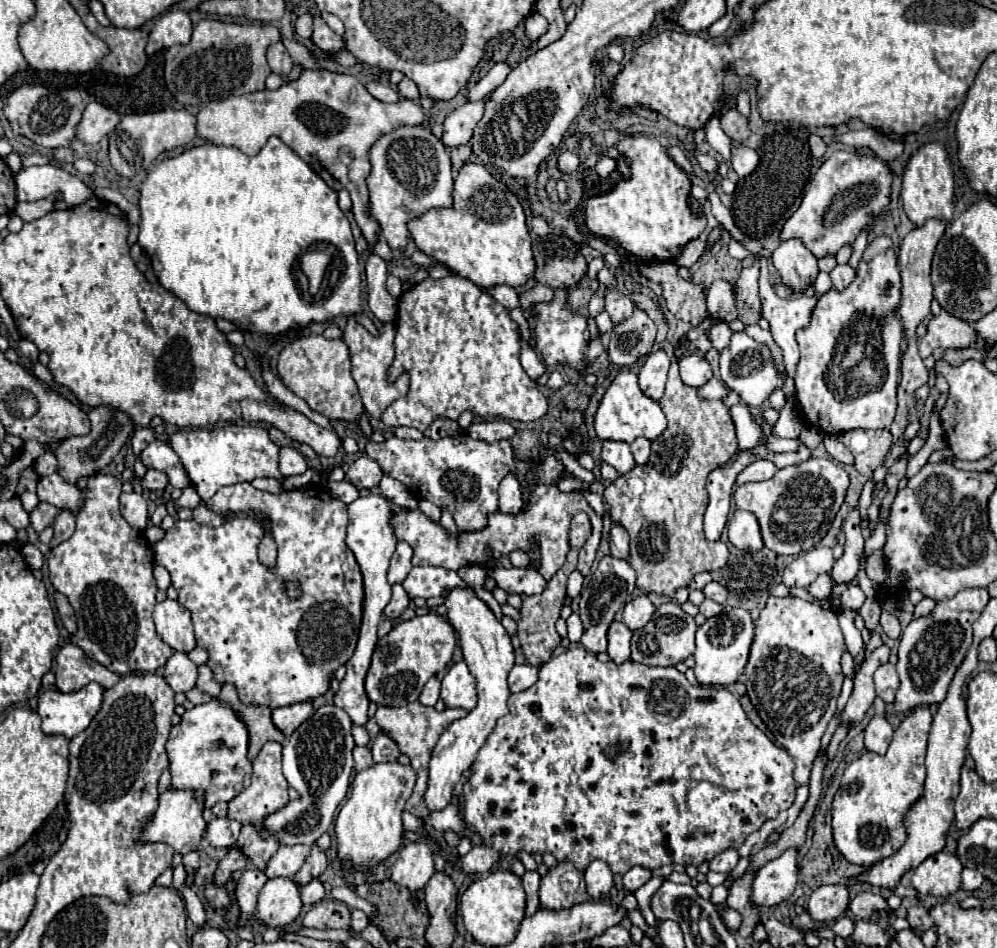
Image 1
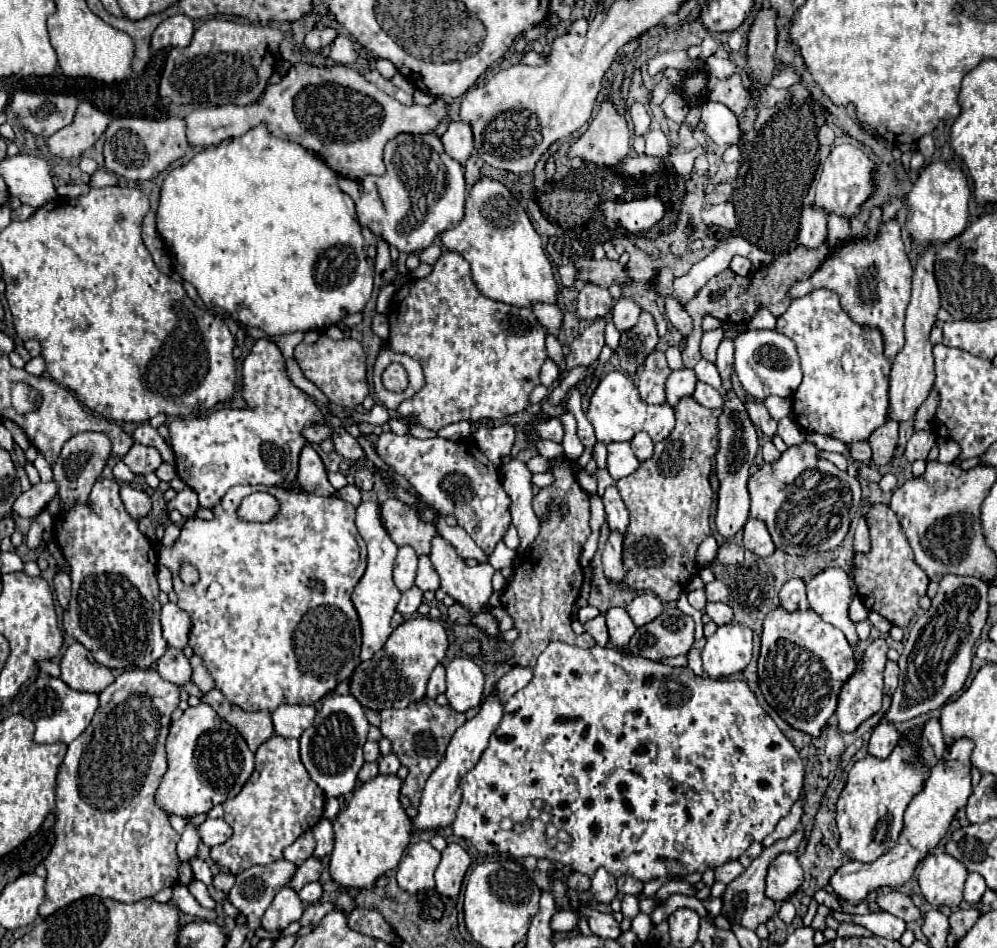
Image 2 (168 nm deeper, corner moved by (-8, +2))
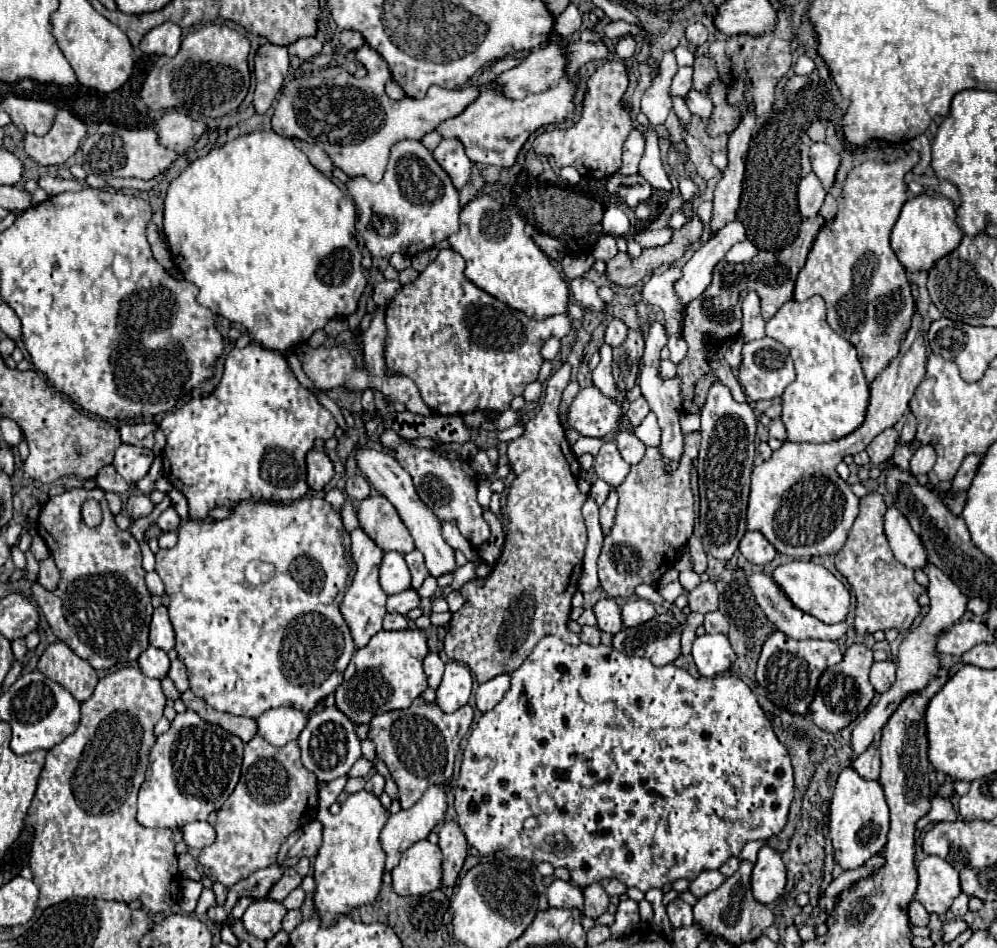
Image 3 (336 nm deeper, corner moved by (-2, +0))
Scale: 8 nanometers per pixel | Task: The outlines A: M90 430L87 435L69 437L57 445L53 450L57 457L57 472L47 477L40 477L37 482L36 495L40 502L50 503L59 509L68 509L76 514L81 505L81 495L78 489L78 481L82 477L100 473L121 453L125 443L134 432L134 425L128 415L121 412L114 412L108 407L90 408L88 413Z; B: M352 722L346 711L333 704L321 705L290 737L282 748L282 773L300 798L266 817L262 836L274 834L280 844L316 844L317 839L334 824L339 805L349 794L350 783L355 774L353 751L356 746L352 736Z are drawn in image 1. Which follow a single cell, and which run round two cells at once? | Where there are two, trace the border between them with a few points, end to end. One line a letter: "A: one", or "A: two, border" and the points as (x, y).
A: two, border (55, 472), (64, 480), (77, 486)
B: one

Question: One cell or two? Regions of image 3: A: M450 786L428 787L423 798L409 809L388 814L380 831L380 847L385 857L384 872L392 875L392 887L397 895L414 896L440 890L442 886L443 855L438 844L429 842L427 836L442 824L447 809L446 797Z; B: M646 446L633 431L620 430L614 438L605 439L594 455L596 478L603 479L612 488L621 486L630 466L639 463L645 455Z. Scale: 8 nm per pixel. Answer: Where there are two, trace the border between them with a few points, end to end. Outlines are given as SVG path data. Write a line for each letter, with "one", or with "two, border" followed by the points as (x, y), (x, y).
A: two, border (426, 839), (423, 838), (413, 842), (399, 856), (398, 862), (392, 868), (390, 874)
B: two, border (614, 437), (615, 446), (620, 456), (629, 466)

